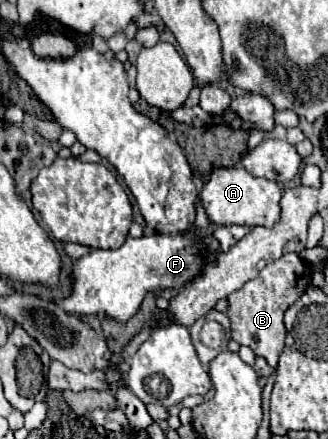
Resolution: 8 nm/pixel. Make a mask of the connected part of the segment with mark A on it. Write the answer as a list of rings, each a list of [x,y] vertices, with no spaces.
[[[243,165],[231,167],[231,169],[213,169],[209,181],[203,185],[201,193],[199,193],[201,205],[205,207],[205,213],[209,217],[211,223],[215,225],[249,225],[249,227],[257,227],[257,225],[273,225],[273,221],[277,221],[281,207],[279,207],[279,199],[281,199],[281,189],[277,187],[275,181],[269,179],[259,179],[253,177]]]

